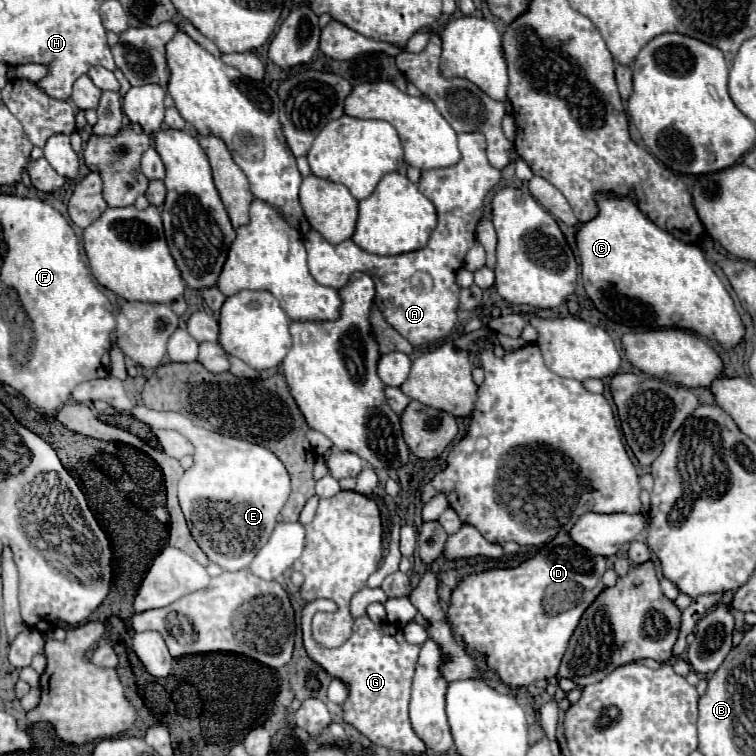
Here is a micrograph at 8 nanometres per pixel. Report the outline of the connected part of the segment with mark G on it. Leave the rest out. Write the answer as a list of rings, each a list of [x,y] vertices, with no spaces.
[[[317,599],[308,603],[302,611],[302,633],[304,647],[312,661],[320,663],[332,677],[342,679],[350,687],[348,701],[344,703],[344,721],[354,725],[362,735],[366,735],[372,743],[382,745],[394,753],[426,753],[424,741],[414,733],[408,703],[410,703],[410,685],[414,677],[416,657],[420,647],[406,643],[402,629],[392,623],[374,623],[368,615],[354,619],[352,637],[336,647],[328,649],[314,641],[312,637],[312,617],[318,611],[334,611],[335,603],[328,599]]]

